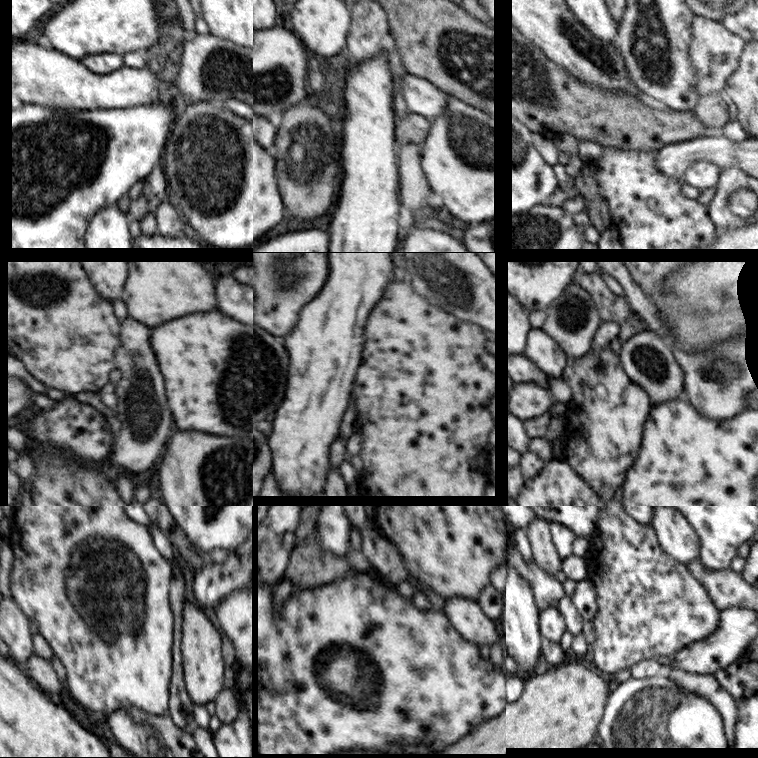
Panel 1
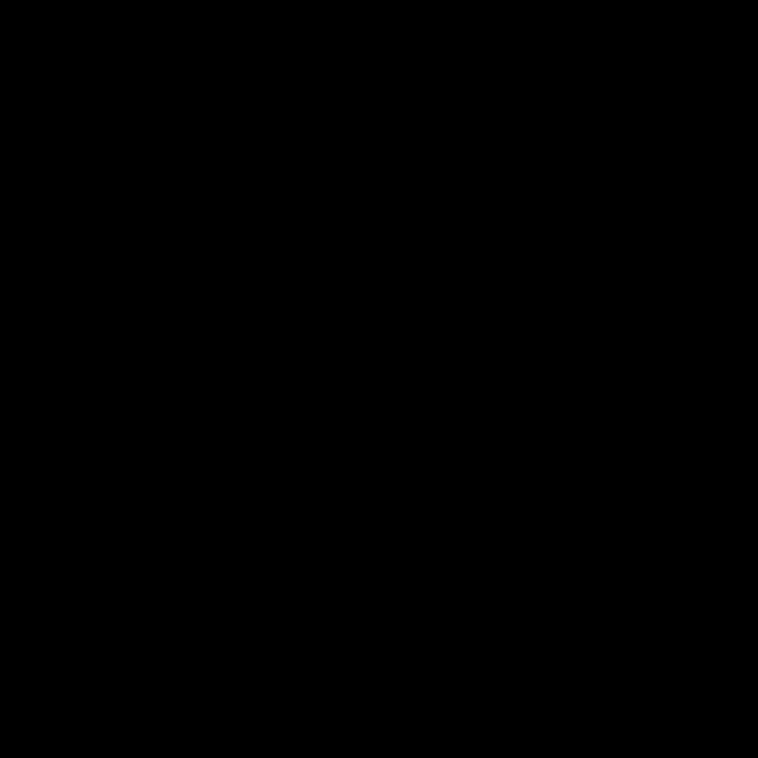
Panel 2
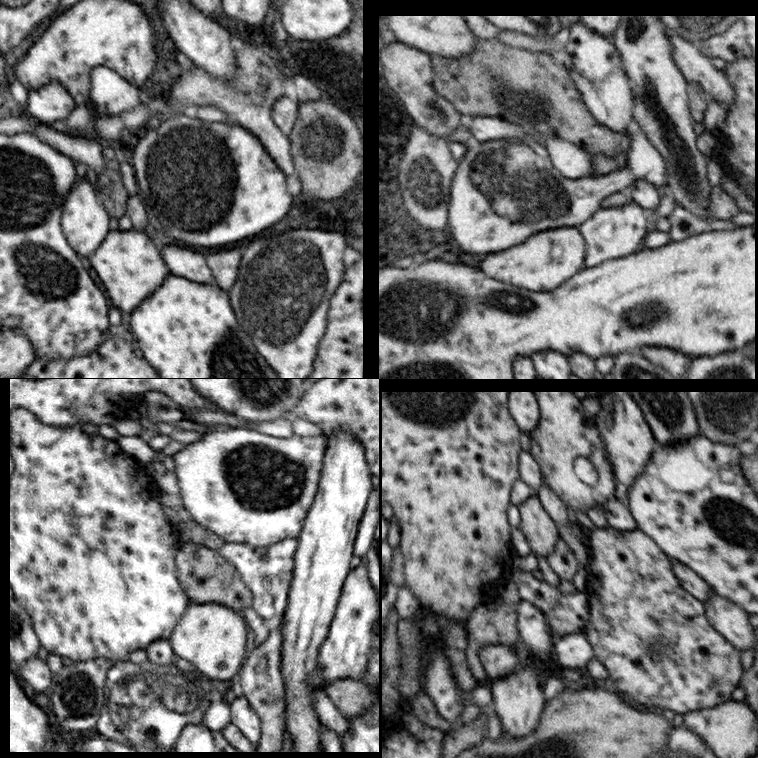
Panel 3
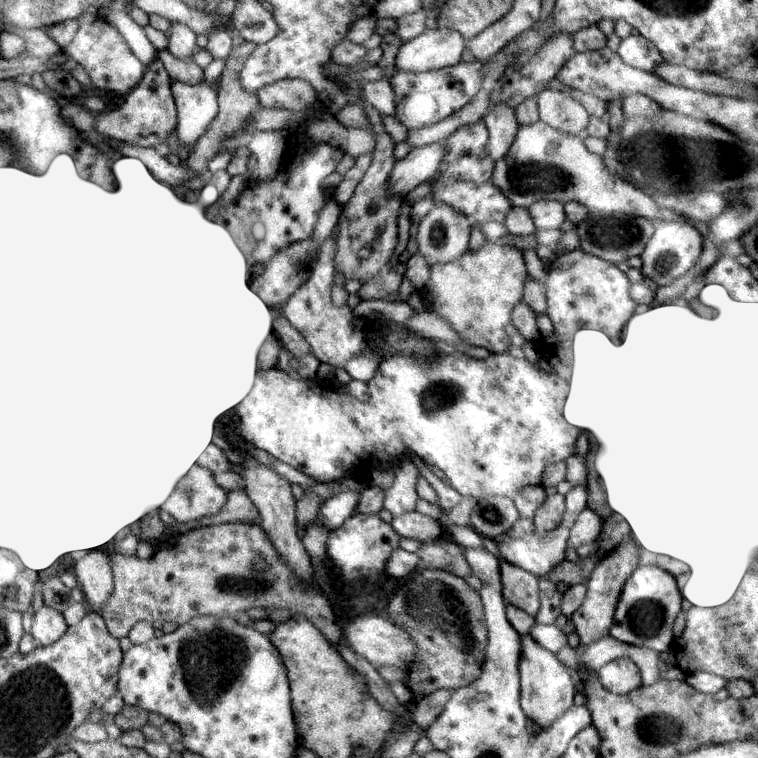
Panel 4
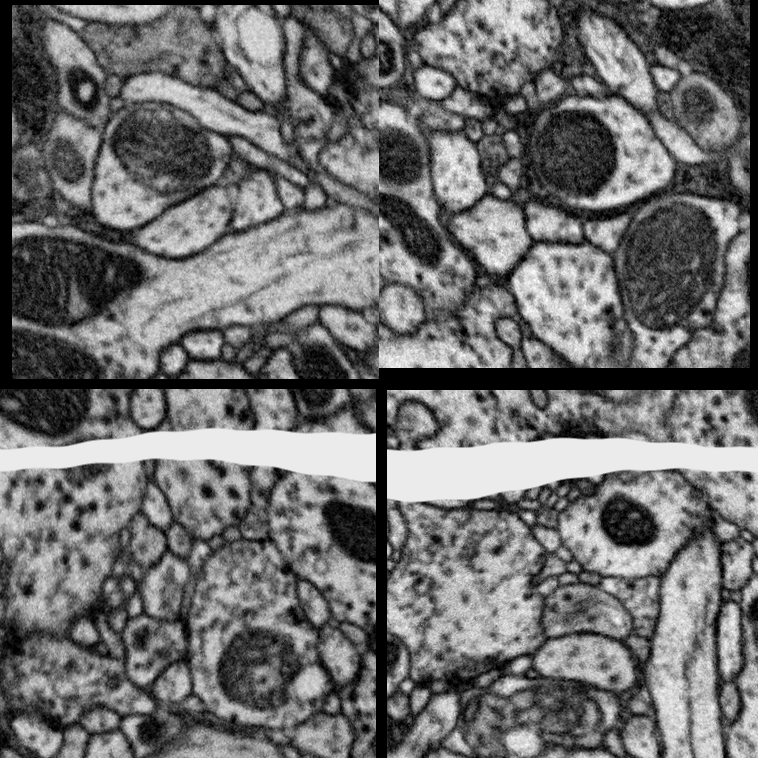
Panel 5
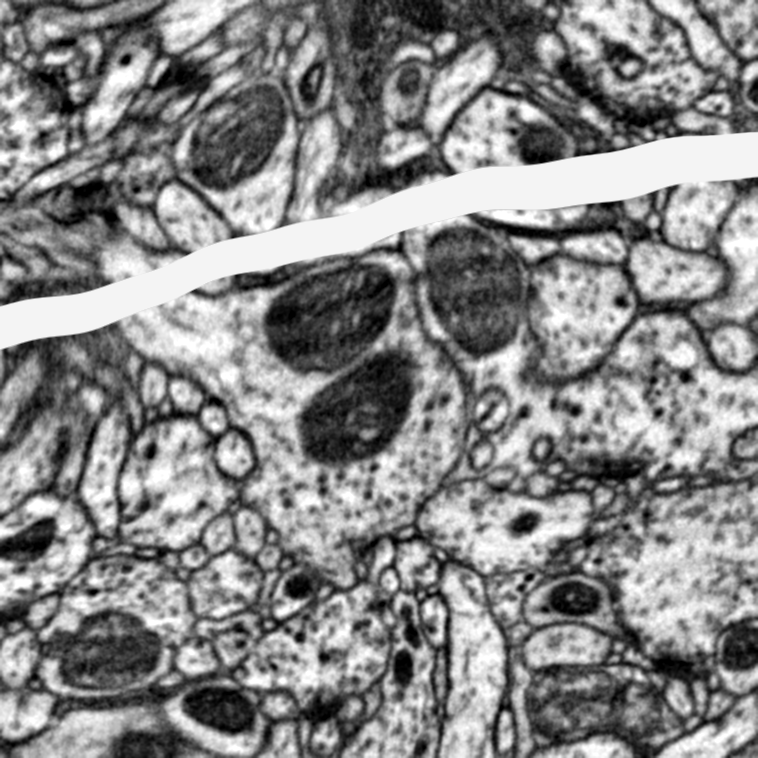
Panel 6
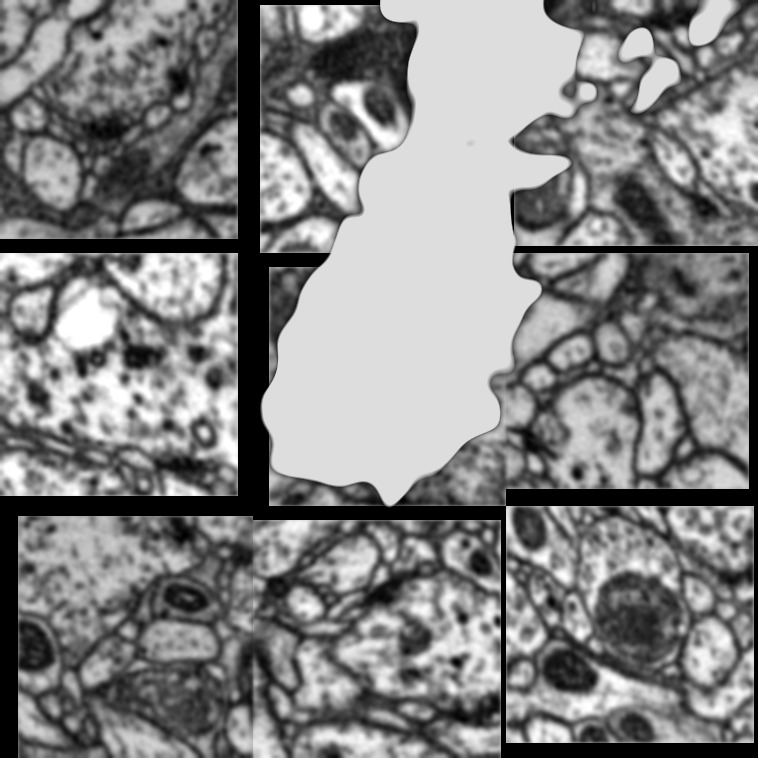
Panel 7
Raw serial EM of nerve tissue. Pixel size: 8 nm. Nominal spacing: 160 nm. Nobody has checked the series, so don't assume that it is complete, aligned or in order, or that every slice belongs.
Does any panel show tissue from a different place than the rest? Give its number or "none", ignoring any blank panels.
4

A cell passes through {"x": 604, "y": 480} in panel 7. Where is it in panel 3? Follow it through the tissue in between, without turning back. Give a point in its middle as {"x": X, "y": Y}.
{"x": 565, "y": 429}

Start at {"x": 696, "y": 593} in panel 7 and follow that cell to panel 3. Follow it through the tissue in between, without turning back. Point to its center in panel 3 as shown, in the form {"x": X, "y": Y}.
{"x": 693, "y": 583}

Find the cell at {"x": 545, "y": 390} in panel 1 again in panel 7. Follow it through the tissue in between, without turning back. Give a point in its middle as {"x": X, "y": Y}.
{"x": 514, "y": 407}

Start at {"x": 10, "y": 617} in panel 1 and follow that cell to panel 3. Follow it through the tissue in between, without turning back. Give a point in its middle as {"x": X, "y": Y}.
{"x": 15, "y": 634}

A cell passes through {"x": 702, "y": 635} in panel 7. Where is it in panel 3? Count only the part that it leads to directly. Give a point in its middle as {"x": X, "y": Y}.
{"x": 729, "y": 619}

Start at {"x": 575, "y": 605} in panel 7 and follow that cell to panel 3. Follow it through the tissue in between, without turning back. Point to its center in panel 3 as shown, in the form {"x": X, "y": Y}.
{"x": 571, "y": 652}

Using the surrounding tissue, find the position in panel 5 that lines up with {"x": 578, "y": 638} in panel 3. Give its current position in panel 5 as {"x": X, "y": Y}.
{"x": 174, "y": 670}

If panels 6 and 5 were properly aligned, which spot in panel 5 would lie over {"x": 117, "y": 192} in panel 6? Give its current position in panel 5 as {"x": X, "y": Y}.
{"x": 272, "y": 196}

